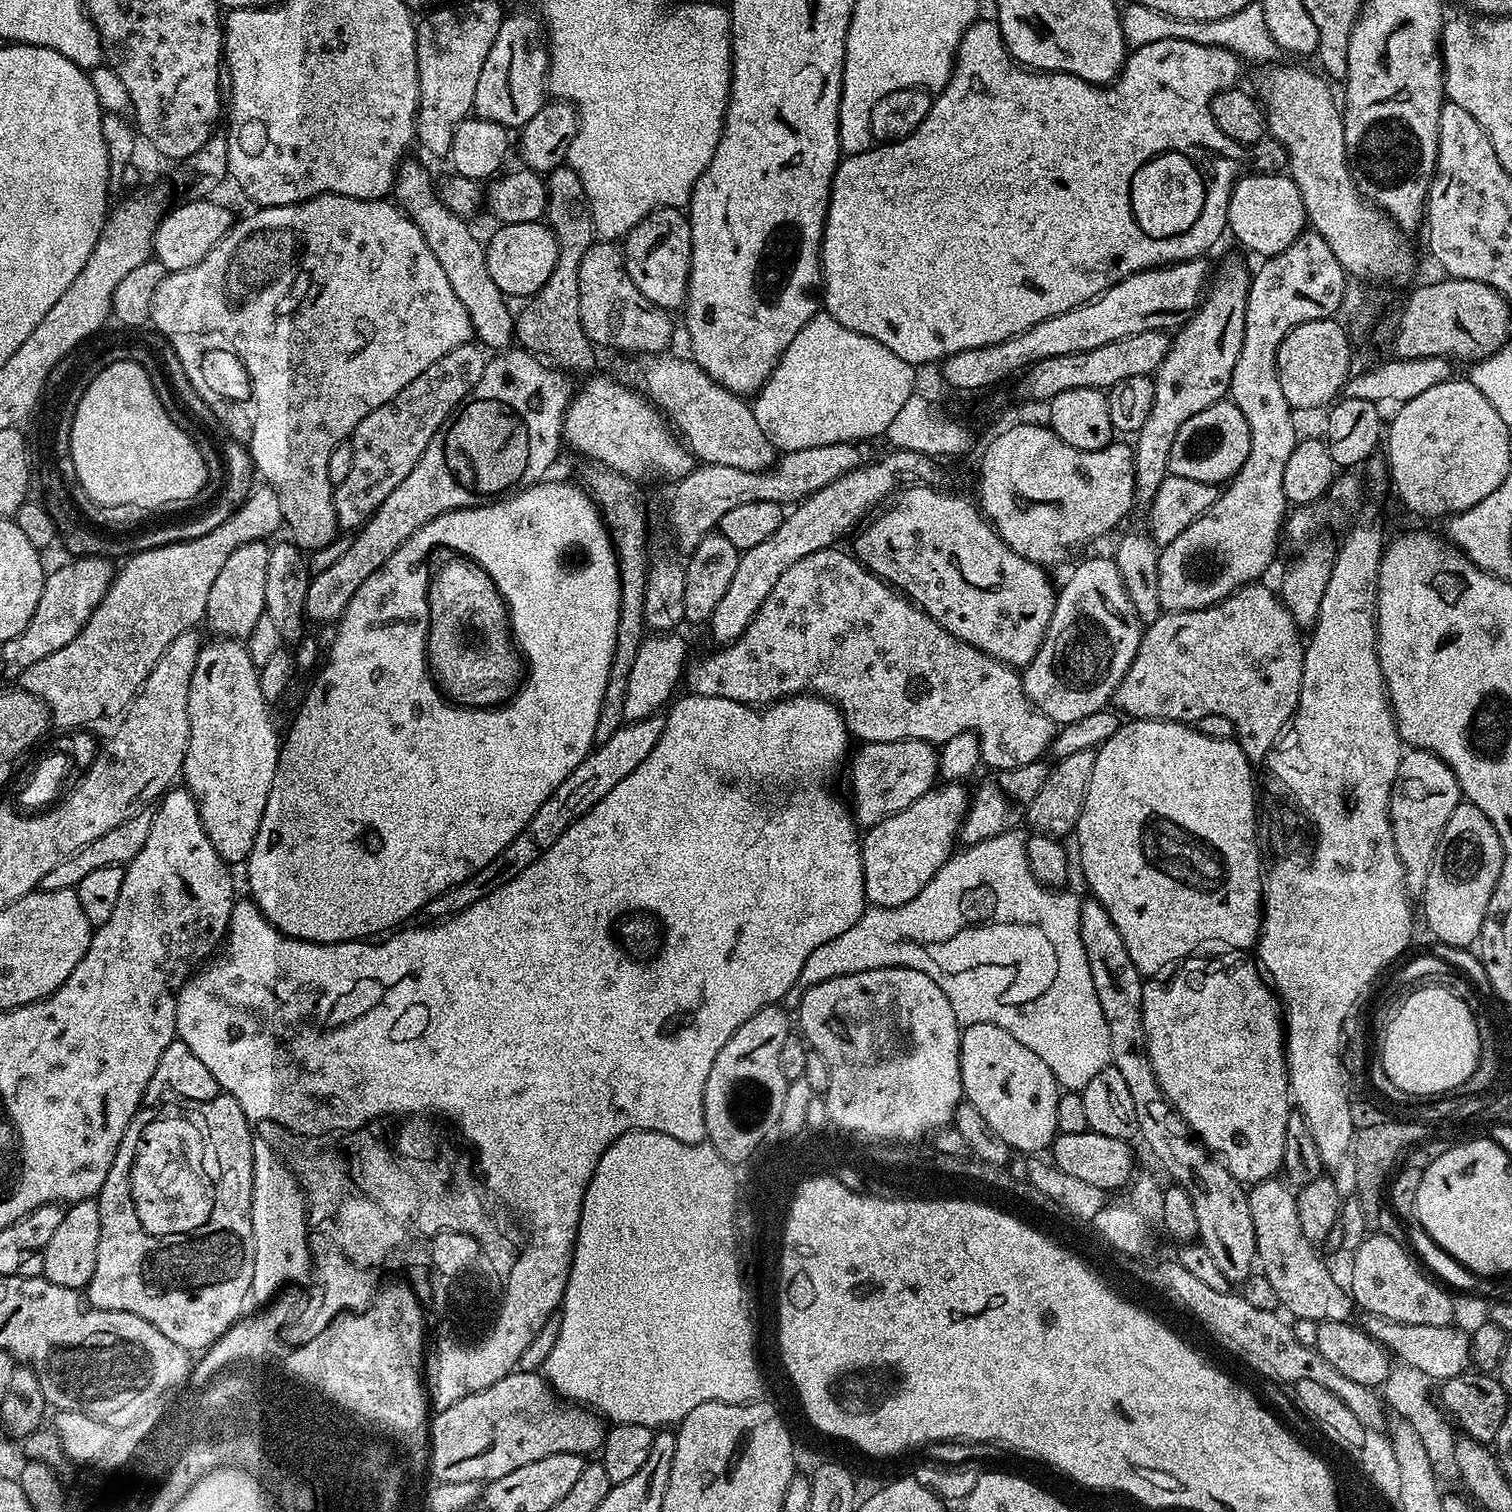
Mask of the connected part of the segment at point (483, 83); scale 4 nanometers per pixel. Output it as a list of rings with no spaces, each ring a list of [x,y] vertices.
[[[528,12],[505,15],[498,38],[494,38],[494,46],[490,46],[490,54],[486,54],[486,63],[482,65],[478,90],[474,90],[475,115],[501,124],[506,130],[519,130],[546,103],[547,86],[548,42],[541,17]]]

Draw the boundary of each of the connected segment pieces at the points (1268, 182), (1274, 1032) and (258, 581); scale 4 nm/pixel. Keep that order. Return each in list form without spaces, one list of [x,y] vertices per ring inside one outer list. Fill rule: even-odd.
[[[1256,172],[1245,174],[1235,181],[1228,203],[1227,231],[1244,248],[1267,258],[1286,250],[1294,238],[1305,231],[1306,217],[1302,206],[1302,194],[1288,174]]]
[[[1224,950],[1221,952],[1224,952],[1221,956],[1193,954],[1187,957],[1175,969],[1177,972],[1169,978],[1168,984],[1159,984],[1159,979],[1156,978],[1149,979],[1145,983],[1142,994],[1142,1010],[1144,1011],[1146,1046],[1148,1047],[1148,1057],[1154,1066],[1154,1074],[1158,1078],[1158,1086],[1162,1086],[1162,1090],[1171,1102],[1172,1107],[1188,1123],[1188,1127],[1192,1129],[1192,1135],[1208,1149],[1209,1153],[1219,1154],[1222,1157],[1225,1166],[1230,1170],[1230,1174],[1234,1174],[1236,1180],[1245,1186],[1251,1186],[1260,1184],[1263,1180],[1273,1179],[1284,1167],[1286,1122],[1290,1111],[1286,1036],[1282,1031],[1282,1012],[1278,1007],[1277,997],[1274,995],[1273,989],[1266,983],[1257,961],[1251,955],[1248,957],[1248,954],[1240,950]]]
[[[263,540],[238,546],[230,558],[226,558],[214,586],[210,586],[210,598],[206,598],[204,620],[208,628],[220,638],[247,641],[249,634],[258,626],[258,618],[265,616],[266,566],[268,565],[269,545]]]

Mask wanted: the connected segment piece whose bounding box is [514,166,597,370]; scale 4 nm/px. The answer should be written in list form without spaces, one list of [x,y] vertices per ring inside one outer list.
[[[561,166],[547,173],[548,204],[544,216],[554,238],[558,242],[558,262],[554,262],[554,274],[546,278],[543,286],[527,301],[528,304],[514,316],[514,340],[521,348],[543,358],[549,365],[561,370],[584,368],[592,360],[594,345],[584,333],[580,321],[578,298],[578,266],[582,257],[597,239],[592,221],[592,207],[582,186],[582,178],[573,168]]]

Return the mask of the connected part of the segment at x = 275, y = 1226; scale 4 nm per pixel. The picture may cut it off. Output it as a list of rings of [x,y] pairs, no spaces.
[[[260,1139],[252,1141],[254,1158],[254,1182],[252,1183],[252,1229],[254,1230],[254,1278],[248,1291],[248,1300],[256,1306],[269,1303],[287,1285],[288,1272],[284,1269],[284,1260],[276,1256],[276,1248],[284,1248],[288,1238],[295,1237],[302,1227],[300,1200],[294,1194],[291,1178],[286,1178],[285,1167],[278,1163],[276,1151],[272,1145]]]

